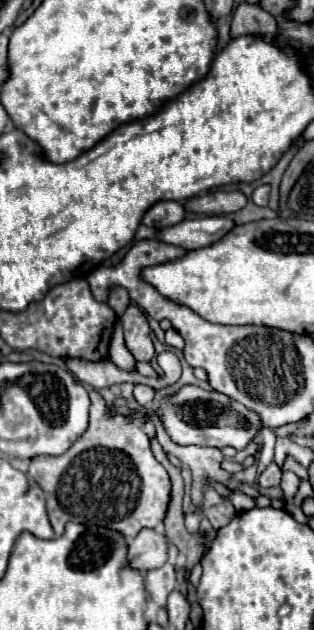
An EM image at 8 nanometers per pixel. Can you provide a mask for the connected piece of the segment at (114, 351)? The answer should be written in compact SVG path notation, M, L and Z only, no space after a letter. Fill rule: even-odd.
M119 322L115 324L115 330L113 330L110 339L109 358L117 368L121 368L125 372L135 372L135 358L125 346L124 335L121 332Z

